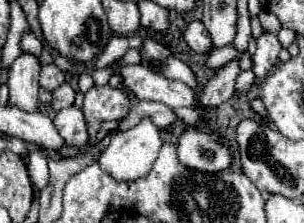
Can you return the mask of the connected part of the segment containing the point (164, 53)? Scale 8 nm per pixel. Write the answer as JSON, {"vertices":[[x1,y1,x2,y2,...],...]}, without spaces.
{"vertices":[[145,38,143,48,141,48,141,56,143,56,143,58,147,58,149,62,155,62,155,60,165,60,167,56,171,56,171,52,169,52,163,44,159,44,159,42,155,42,155,40]]}

